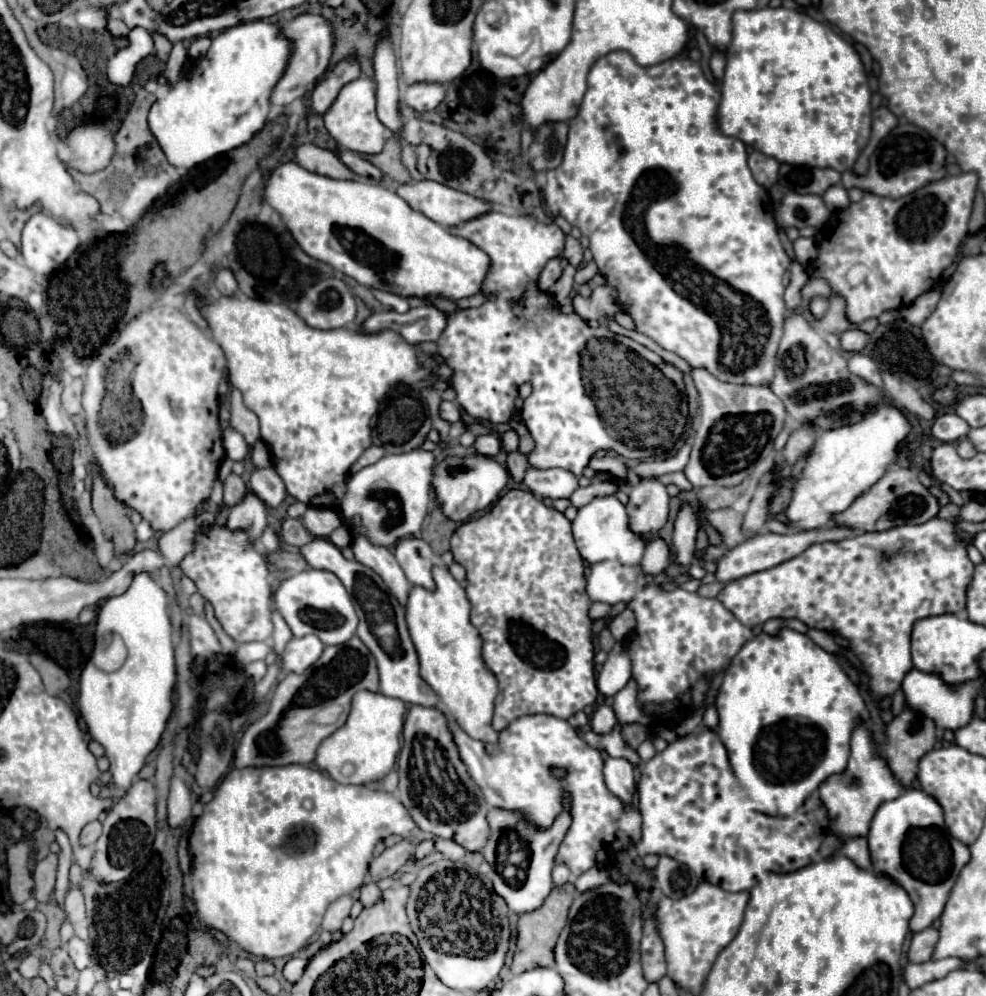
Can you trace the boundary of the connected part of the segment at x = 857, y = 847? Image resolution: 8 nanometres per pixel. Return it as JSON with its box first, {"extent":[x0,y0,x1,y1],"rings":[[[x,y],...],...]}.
{"extent":[841,837,871,867],"rings":[[[863,837],[847,839],[847,843],[845,843],[845,847],[841,851],[843,851],[843,855],[847,859],[853,859],[853,863],[857,863],[857,867],[871,867],[867,839],[863,839]]]}

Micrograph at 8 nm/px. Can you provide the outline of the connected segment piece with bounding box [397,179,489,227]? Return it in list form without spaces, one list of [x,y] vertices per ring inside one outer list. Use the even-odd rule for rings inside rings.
[[[429,179],[399,185],[397,195],[401,195],[415,211],[429,215],[429,219],[443,227],[461,225],[489,211],[485,201]]]

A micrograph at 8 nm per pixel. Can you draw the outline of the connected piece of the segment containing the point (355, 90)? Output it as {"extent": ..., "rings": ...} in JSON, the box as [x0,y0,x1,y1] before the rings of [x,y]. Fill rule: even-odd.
{"extent":[323,77,387,155],"rings":[[[367,77],[349,81],[339,91],[329,111],[325,111],[323,123],[339,147],[345,147],[347,151],[355,151],[355,153],[367,153],[367,155],[379,153],[387,139],[385,125],[377,119],[377,113],[375,113],[375,83]]]}

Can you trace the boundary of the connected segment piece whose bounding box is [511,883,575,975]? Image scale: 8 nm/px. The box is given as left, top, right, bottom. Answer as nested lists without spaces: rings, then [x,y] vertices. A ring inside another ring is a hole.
[[[565,883],[561,887],[555,887],[537,911],[531,911],[531,913],[525,913],[519,917],[519,921],[517,921],[517,945],[515,945],[513,963],[511,963],[513,975],[519,975],[519,973],[529,971],[533,967],[553,967],[555,965],[553,947],[557,943],[557,935],[565,927],[565,919],[567,919],[569,907],[573,903],[573,895],[575,895],[573,883]]]

